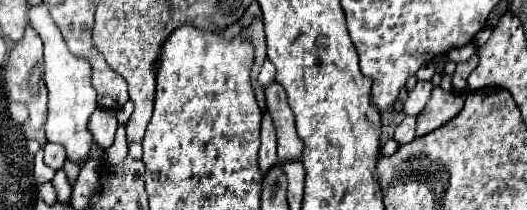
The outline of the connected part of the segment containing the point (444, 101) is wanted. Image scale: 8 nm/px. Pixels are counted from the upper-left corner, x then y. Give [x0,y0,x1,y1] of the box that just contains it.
[417,87,463,135]

